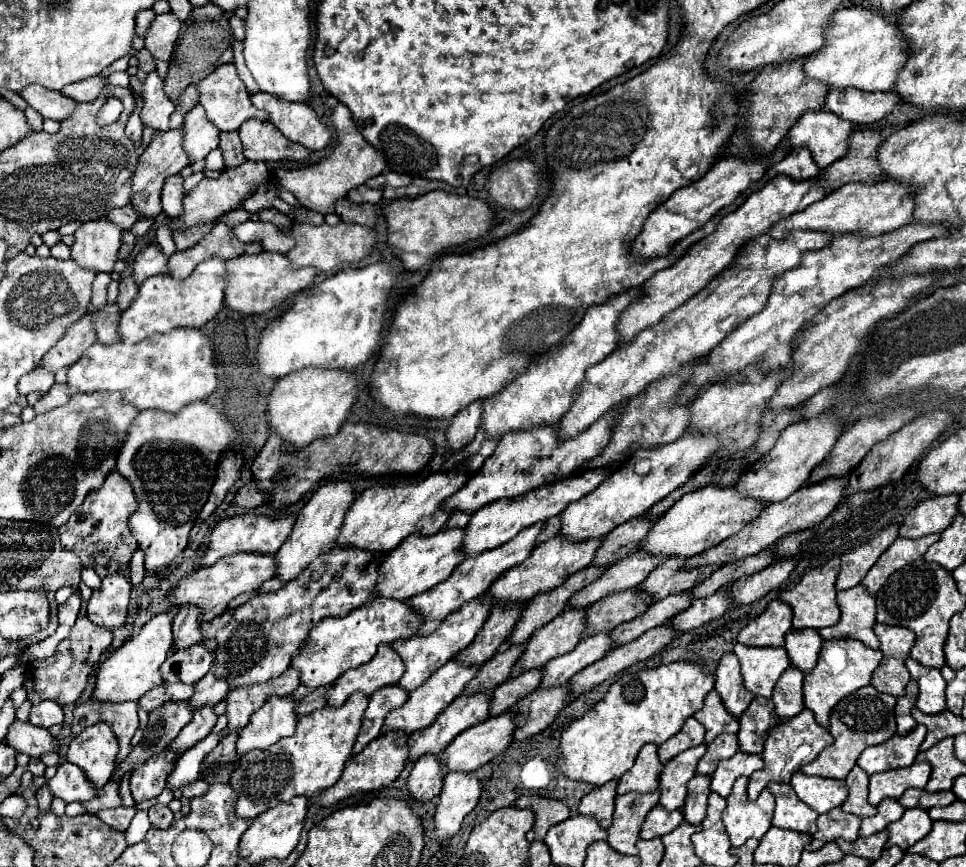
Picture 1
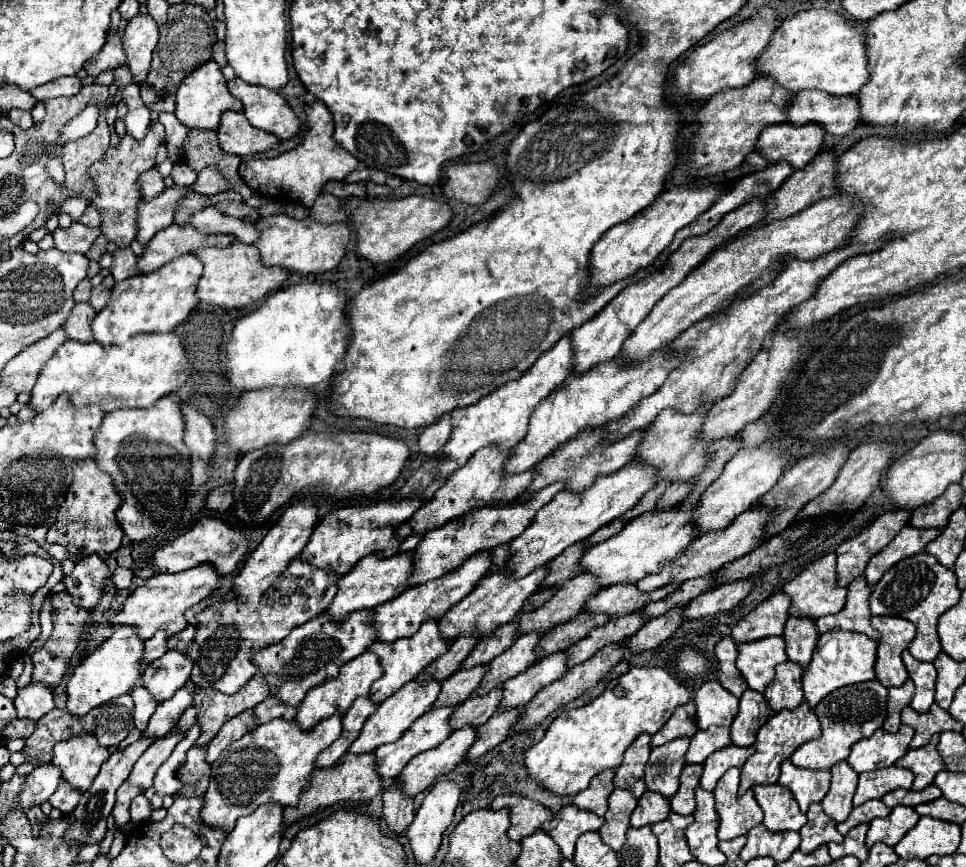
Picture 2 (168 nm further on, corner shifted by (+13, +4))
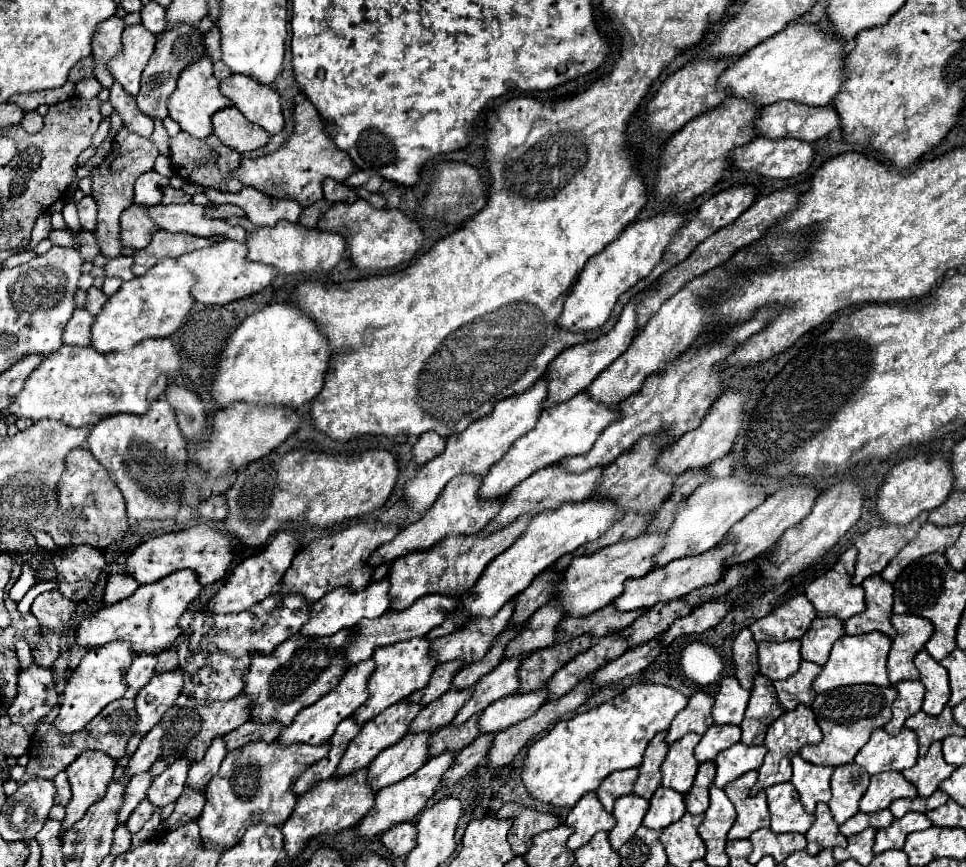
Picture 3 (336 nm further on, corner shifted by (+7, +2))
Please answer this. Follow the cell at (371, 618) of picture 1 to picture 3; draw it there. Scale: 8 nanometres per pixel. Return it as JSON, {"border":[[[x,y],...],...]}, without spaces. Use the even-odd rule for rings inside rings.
{"border":[[[293,636],[279,644],[275,652],[269,656],[255,654],[249,666],[249,672],[245,674],[245,696],[251,698],[251,718],[253,722],[281,722],[283,726],[289,726],[299,710],[315,704],[321,696],[325,696],[329,690],[333,690],[341,676],[347,672],[349,664],[341,656],[341,652],[329,654],[325,648],[305,648],[303,644],[313,644],[311,638]]]}

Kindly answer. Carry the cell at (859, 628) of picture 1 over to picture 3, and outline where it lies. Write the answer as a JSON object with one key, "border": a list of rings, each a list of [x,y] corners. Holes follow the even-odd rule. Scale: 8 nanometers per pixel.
{"border":[[[871,576],[863,584],[867,610],[845,620],[847,634],[867,634],[867,632],[883,632],[889,638],[895,638],[895,630],[891,626],[891,610],[893,610],[893,586],[885,582],[881,576]]]}

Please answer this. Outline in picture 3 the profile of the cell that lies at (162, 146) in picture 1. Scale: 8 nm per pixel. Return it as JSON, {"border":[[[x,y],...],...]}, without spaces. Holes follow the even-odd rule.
{"border":[[[125,126],[119,130],[119,134],[113,138],[113,148],[105,156],[103,164],[99,164],[91,176],[93,176],[93,192],[91,196],[95,198],[99,206],[97,214],[97,228],[95,228],[95,238],[99,242],[101,254],[107,258],[117,258],[121,254],[121,240],[119,240],[119,216],[125,208],[133,204],[133,184],[135,178],[141,176],[143,172],[153,170],[153,162],[159,156],[157,148],[151,144],[149,138],[141,138],[139,134],[129,132]]]}

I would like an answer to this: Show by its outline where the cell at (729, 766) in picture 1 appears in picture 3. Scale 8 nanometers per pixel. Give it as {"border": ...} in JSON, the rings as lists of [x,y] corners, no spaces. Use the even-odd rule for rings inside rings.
{"border":[[[737,742],[731,748],[723,750],[715,758],[715,766],[717,766],[715,786],[725,788],[729,782],[739,778],[741,774],[745,774],[749,770],[759,770],[765,754],[767,754],[767,748],[763,744],[761,746],[745,746],[743,742]]]}

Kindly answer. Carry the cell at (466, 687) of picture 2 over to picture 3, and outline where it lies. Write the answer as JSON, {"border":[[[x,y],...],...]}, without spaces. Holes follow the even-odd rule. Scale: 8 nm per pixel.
{"border":[[[451,688],[449,692],[445,692],[441,698],[433,700],[431,704],[427,704],[411,722],[409,726],[409,734],[419,734],[425,730],[433,730],[437,732],[441,726],[449,724],[455,714],[459,712],[459,708],[465,704],[465,700],[469,700],[473,690],[457,690]]]}

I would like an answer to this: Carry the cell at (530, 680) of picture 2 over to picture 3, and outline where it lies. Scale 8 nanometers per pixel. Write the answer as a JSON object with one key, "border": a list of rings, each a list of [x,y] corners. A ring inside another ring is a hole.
{"border":[[[535,690],[531,694],[511,694],[487,706],[479,714],[479,732],[481,734],[497,734],[525,718],[529,718],[541,704],[547,700],[547,690]]]}

